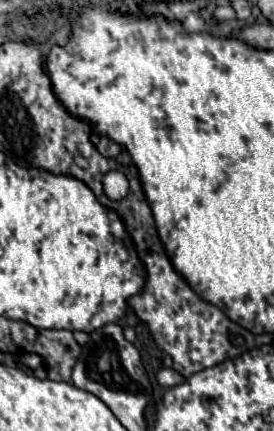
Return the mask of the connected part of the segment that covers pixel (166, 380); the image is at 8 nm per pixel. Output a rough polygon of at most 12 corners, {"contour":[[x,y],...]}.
{"contour":[[162,368],[158,382],[166,388],[184,382],[174,368]]}

